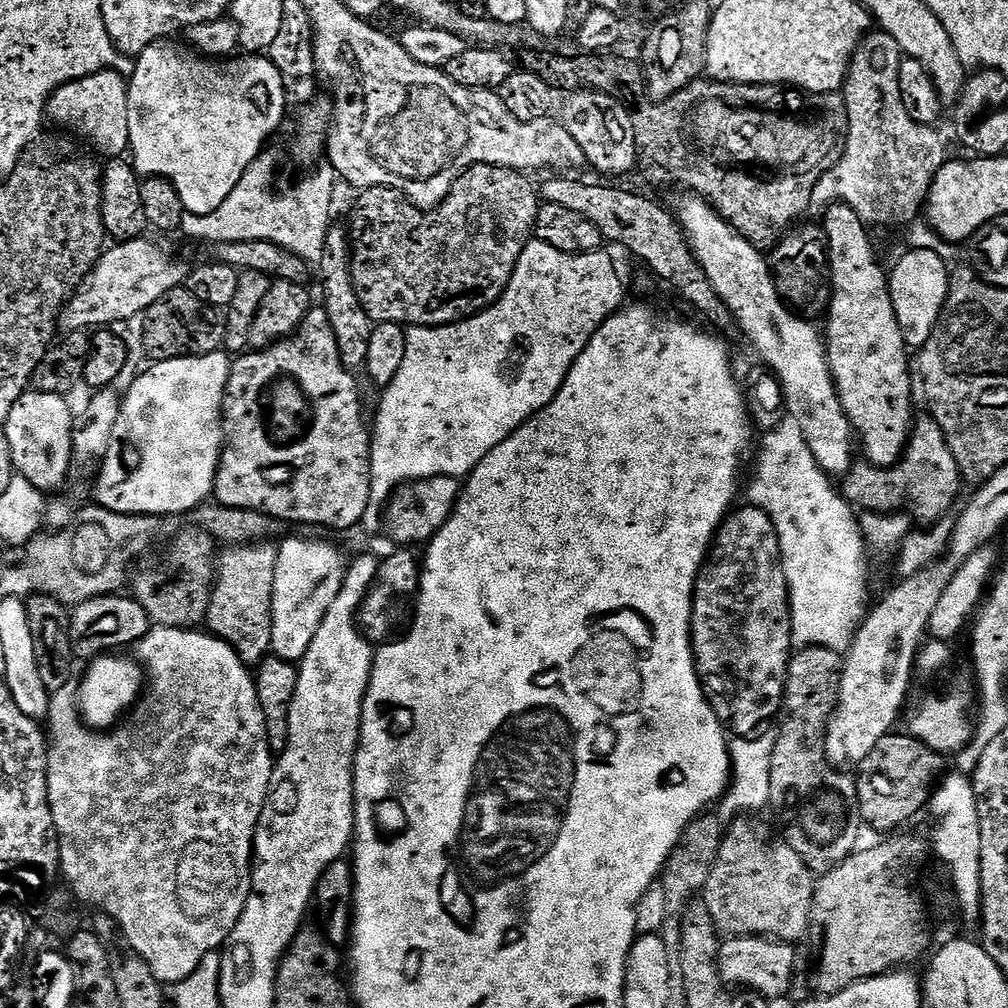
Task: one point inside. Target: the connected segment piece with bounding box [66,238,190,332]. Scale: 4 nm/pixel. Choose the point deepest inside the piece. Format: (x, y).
(131, 276)

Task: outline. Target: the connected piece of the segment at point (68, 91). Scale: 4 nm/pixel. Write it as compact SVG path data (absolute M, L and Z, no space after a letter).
M119 71L95 72L81 80L62 85L48 101L47 115L54 123L69 128L69 130L64 129L69 133L77 132L72 134L81 141L89 145L94 144L105 155L103 157L123 157L129 151L132 142L134 105L128 97L128 85L129 81L121 76Z

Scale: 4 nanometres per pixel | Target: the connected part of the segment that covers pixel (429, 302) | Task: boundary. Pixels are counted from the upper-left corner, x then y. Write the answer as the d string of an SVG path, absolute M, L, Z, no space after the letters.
M475 164L473 168L468 168L452 184L452 189L448 191L448 196L440 203L438 208L425 210L409 200L403 192L397 188L385 188L383 186L373 186L363 189L356 200L356 209L352 212L352 224L350 223L350 247L352 249L352 277L356 286L356 293L366 310L368 317L373 322L385 320L395 324L405 326L435 326L437 324L456 324L459 320L468 320L476 316L489 304L496 303L506 290L510 278L516 269L518 258L522 250L533 239L536 227L536 215L542 203L538 195L537 185L528 181L529 177L525 173L518 172L514 168L503 168L497 164Z

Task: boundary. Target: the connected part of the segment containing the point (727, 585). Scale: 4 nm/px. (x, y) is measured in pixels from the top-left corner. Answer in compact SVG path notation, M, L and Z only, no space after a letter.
M745 506L737 507L728 513L727 520L720 526L720 531L716 533L710 551L704 561L704 566L700 570L700 575L696 578L696 589L692 591L692 654L696 658L696 673L700 675L700 682L704 685L704 690L708 698L708 704L714 711L721 724L734 730L737 737L747 737L755 733L759 724L764 724L772 715L781 711L784 702L784 687L788 681L788 663L794 655L794 645L792 642L792 607L790 606L790 594L788 593L788 583L786 574L782 566L780 557L780 547L778 546L778 534L774 530L774 522L770 514L766 514L761 508Z

